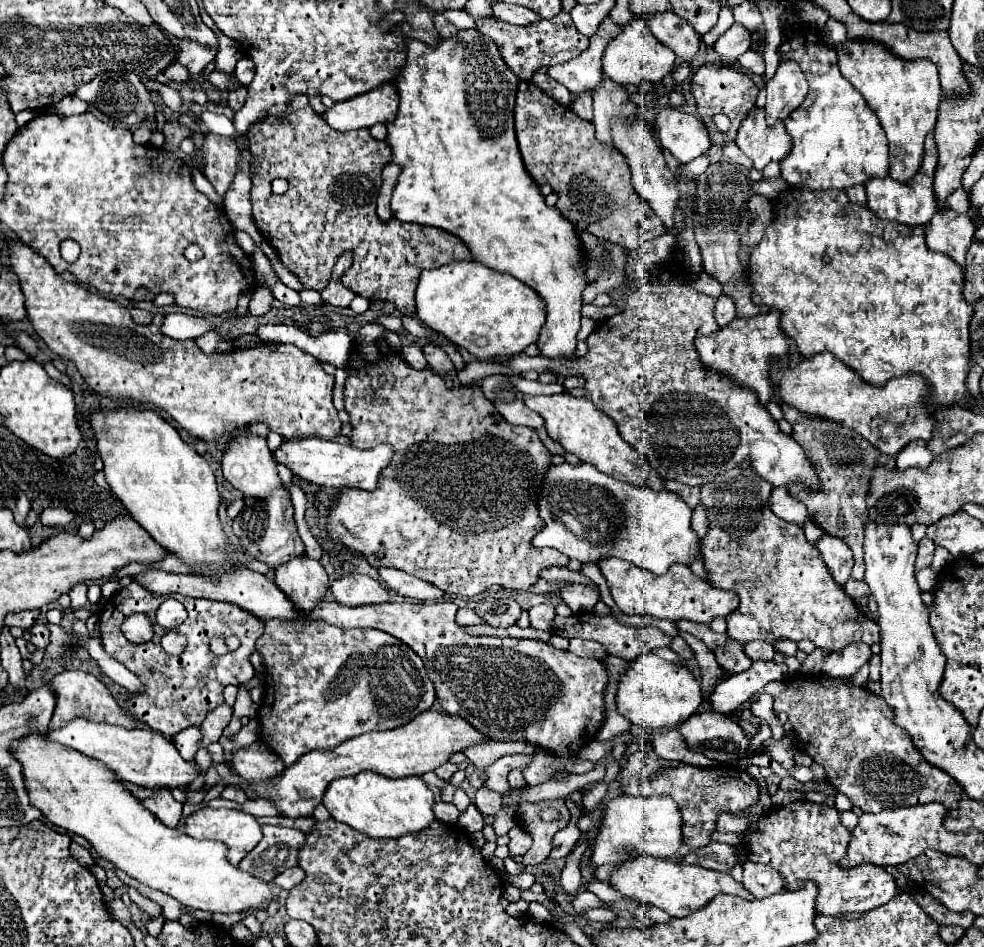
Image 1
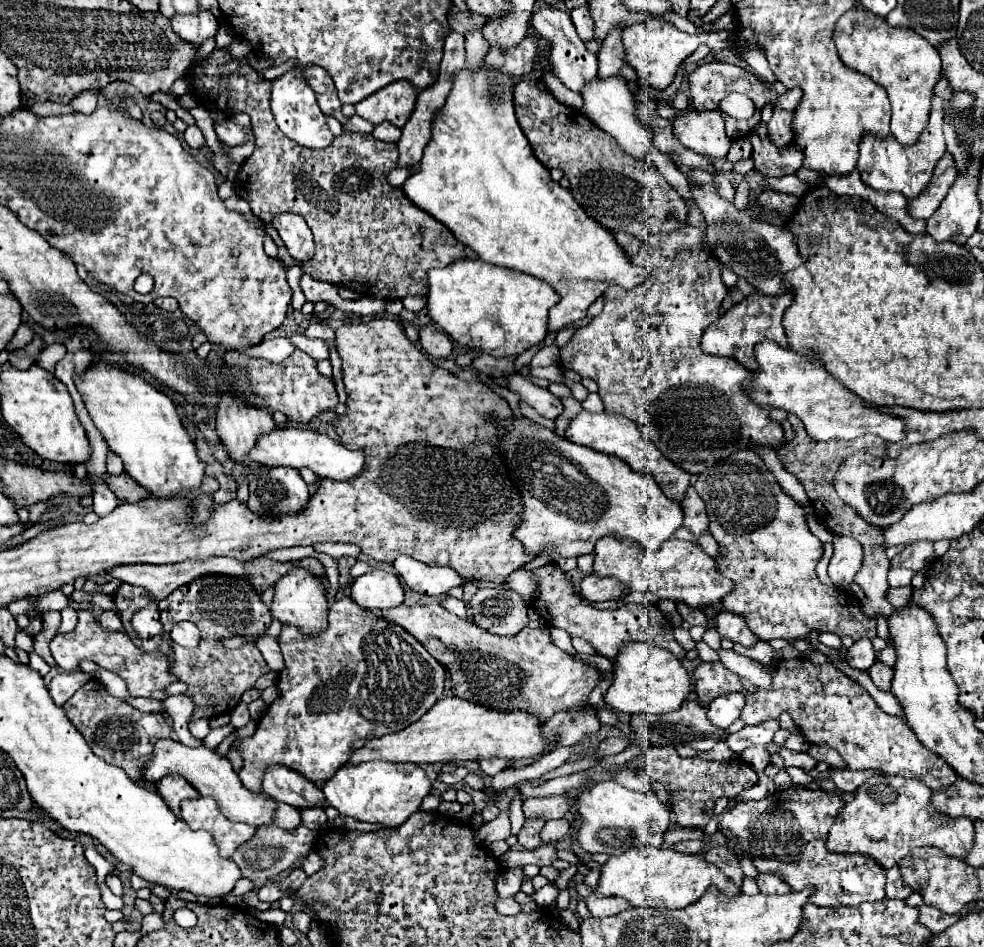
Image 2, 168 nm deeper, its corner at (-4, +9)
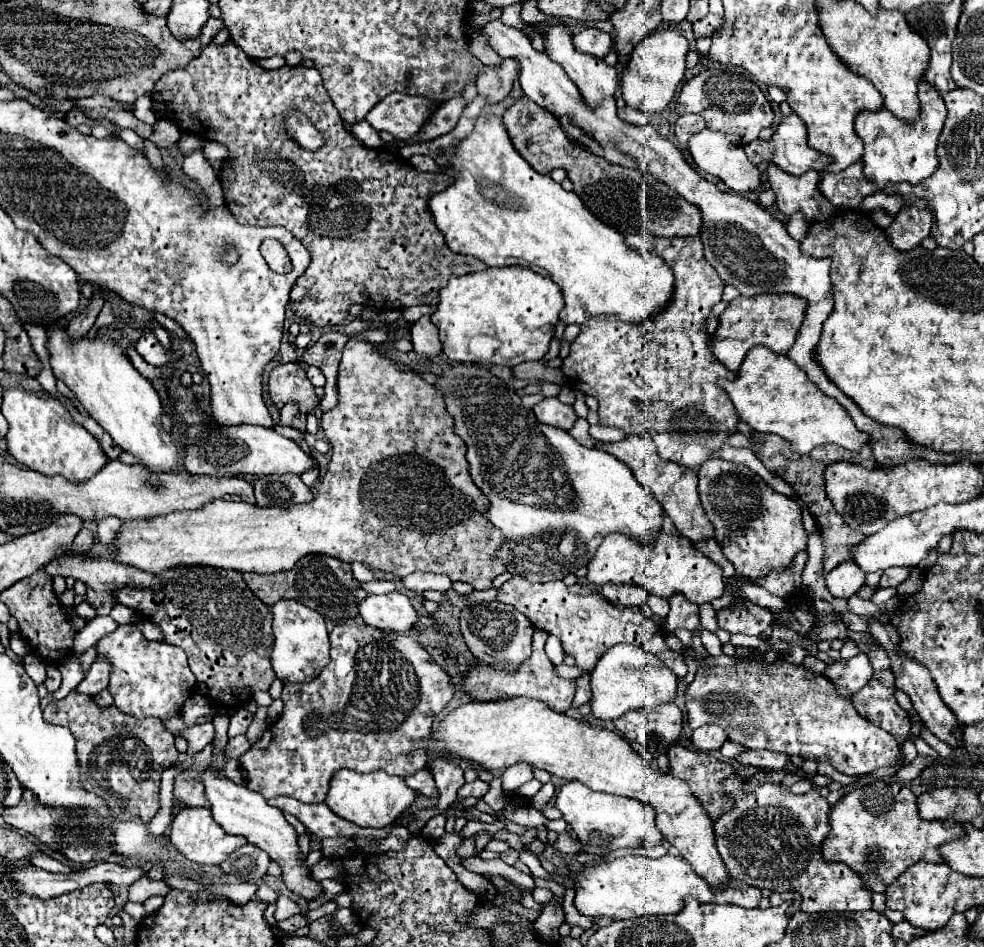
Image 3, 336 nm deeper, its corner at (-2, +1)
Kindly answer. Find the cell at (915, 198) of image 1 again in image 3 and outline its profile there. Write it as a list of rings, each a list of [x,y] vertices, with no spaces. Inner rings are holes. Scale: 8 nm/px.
[[[920,79],[918,83],[918,99],[920,99],[920,115],[914,121],[904,121],[894,117],[886,107],[878,111],[862,111],[856,117],[856,133],[864,141],[864,175],[878,189],[886,185],[908,181],[912,185],[930,177],[938,167],[936,145],[942,125],[946,121],[946,107],[942,97],[928,81]]]

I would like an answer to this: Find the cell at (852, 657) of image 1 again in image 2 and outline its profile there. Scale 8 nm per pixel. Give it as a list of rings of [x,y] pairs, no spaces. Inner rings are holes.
[[[860,639],[860,641],[856,641],[856,643],[848,649],[846,661],[848,661],[848,665],[854,667],[854,669],[868,671],[868,669],[872,667],[872,663],[876,661],[876,653],[874,653],[874,649],[872,649],[870,639]]]

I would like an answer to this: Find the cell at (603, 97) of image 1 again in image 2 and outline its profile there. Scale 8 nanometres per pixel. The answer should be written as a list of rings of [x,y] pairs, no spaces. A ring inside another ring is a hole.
[[[612,29],[602,43],[602,49],[598,53],[598,77],[600,79],[620,75],[622,55],[624,55],[620,33],[622,33],[622,29]]]

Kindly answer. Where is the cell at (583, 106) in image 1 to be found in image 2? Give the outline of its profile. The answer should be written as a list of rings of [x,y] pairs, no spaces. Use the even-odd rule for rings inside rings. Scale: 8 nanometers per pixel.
[[[542,5],[534,11],[532,19],[530,19],[532,27],[550,43],[550,65],[552,65],[552,71],[560,77],[560,81],[570,89],[570,91],[582,91],[584,85],[588,85],[594,77],[596,77],[596,71],[598,71],[598,59],[594,53],[590,53],[582,39],[578,37],[572,21],[570,21],[570,15],[560,11],[560,9],[554,9],[550,5]]]

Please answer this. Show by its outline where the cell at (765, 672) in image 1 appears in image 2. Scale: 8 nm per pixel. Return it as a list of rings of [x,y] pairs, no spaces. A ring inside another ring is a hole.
[[[738,691],[728,693],[728,695],[720,695],[720,697],[716,697],[716,701],[712,701],[708,705],[708,719],[714,725],[726,729],[740,717],[740,711],[742,711],[744,703],[746,703],[746,699]]]

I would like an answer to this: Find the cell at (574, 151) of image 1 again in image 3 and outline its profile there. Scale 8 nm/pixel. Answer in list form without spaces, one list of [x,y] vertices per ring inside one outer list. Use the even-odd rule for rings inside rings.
[[[528,97],[518,99],[510,109],[506,109],[502,121],[514,149],[528,161],[532,169],[544,175],[556,167],[566,169],[568,179],[574,183],[574,193],[584,201],[590,213],[602,223],[618,229],[622,235],[648,233],[672,239],[700,233],[702,215],[698,213],[696,205],[690,205],[684,197],[678,197],[674,189],[656,181],[654,177],[644,175],[640,169],[610,165],[606,159],[586,151],[580,143],[570,141],[564,135],[560,121]]]

